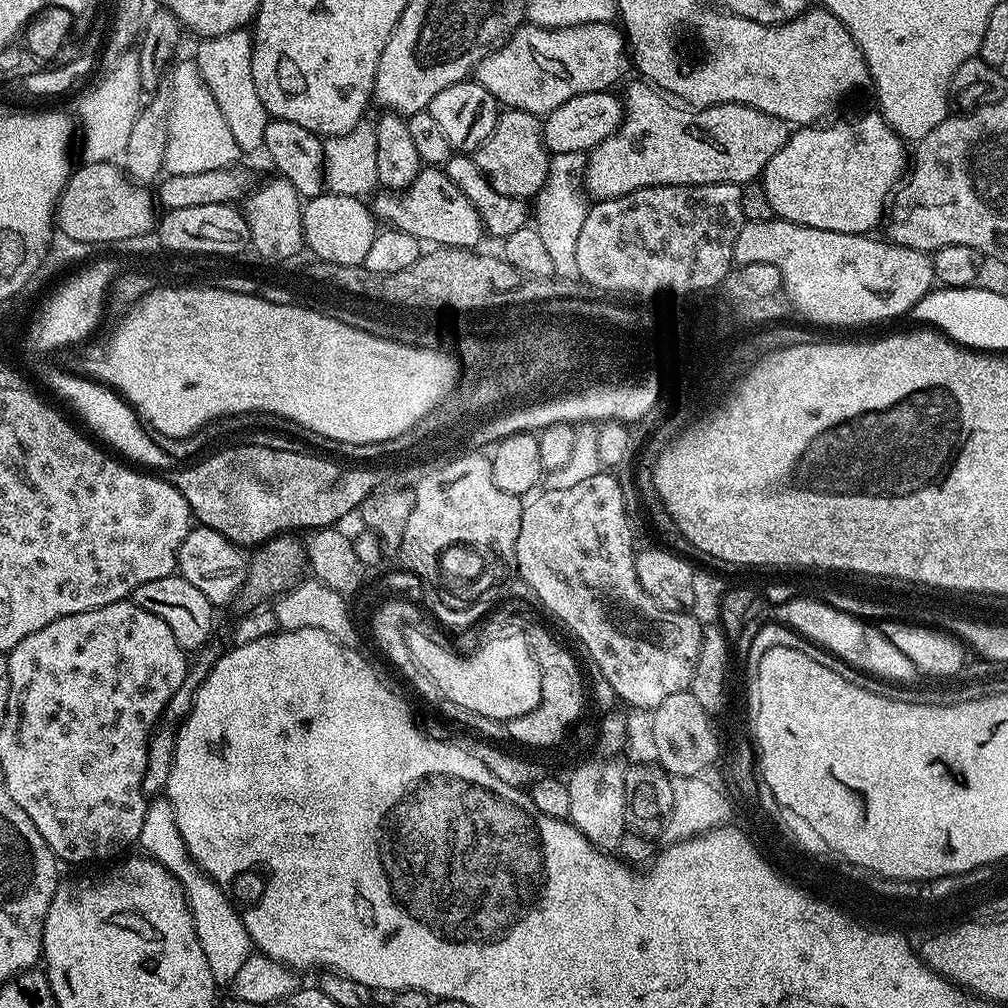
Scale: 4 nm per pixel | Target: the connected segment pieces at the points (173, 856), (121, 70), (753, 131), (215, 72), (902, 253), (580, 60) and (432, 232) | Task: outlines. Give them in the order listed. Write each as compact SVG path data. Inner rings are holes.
M156 798L149 803L146 818L142 818L138 848L144 851L141 853L145 857L156 860L166 870L170 870L172 877L182 885L188 909L194 918L194 930L202 945L202 954L206 954L206 963L210 965L210 974L214 974L217 985L231 985L238 970L242 970L248 957L253 955L252 939L235 904L192 860L186 842L182 842L182 834L178 834L178 822L174 818L172 803L166 798Z
M136 50L122 54L122 58L118 58L118 62L107 69L108 73L93 88L88 88L81 94L76 108L80 111L80 120L78 116L79 131L80 128L84 131L83 163L112 162L123 157L127 150L127 142L130 139L130 134L133 133L134 122L139 120L141 112L142 99L140 100L140 97L145 95L145 90L142 88L142 79L139 78L139 56L140 53Z
M647 82L639 83L630 85L622 92L624 120L618 131L587 153L582 185L593 201L609 200L634 190L671 184L751 184L763 177L764 167L770 158L786 146L790 125L777 116L745 104L715 104L709 108L689 110L673 102L661 89Z
M239 28L230 34L210 36L199 41L195 50L195 62L206 90L214 94L222 118L230 125L234 142L238 142L241 153L260 152L266 138L266 126L270 119L262 98L258 98L258 89L254 87L254 70L252 69L252 32Z
M779 218L762 222L750 220L744 223L734 242L734 260L737 265L766 262L776 266L784 279L784 292L795 311L797 308L816 324L852 328L855 324L876 324L879 320L892 320L903 312L904 315L911 313L913 306L937 283L929 253L898 246L884 238L872 238L868 234L818 230Z
M525 22L502 47L482 58L474 79L505 109L526 110L543 118L578 94L609 91L628 68L630 72L628 42L615 23L543 28Z
M424 166L414 178L414 182L401 194L396 190L380 190L370 200L373 216L385 225L410 232L429 245L446 247L474 247L481 243L485 235L484 223L480 221L478 210L454 182L445 174L443 167Z

